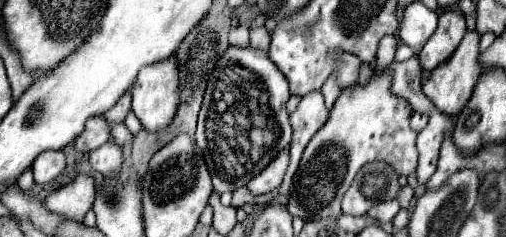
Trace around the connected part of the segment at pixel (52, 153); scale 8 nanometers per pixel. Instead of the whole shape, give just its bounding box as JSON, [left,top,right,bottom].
[32,150,66,184]

